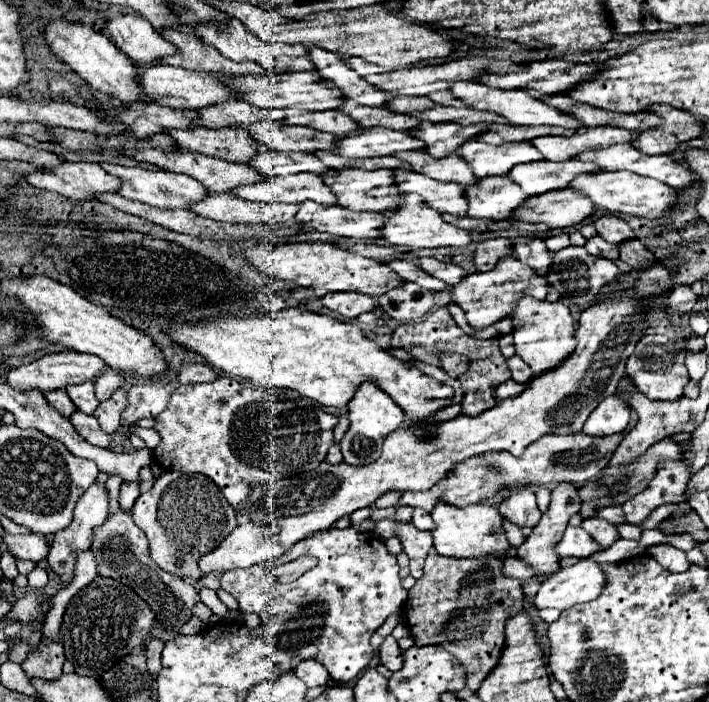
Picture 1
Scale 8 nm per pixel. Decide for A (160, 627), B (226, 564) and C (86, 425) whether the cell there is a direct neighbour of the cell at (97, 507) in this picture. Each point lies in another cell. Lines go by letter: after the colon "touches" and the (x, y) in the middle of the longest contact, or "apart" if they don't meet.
A: touches (92, 530)
B: apart
C: apart

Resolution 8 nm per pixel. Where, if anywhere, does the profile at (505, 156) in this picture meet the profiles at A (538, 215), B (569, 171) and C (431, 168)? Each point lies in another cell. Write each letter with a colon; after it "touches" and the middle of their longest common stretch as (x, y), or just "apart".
A: apart
B: touches (524, 162)
C: touches (466, 163)

